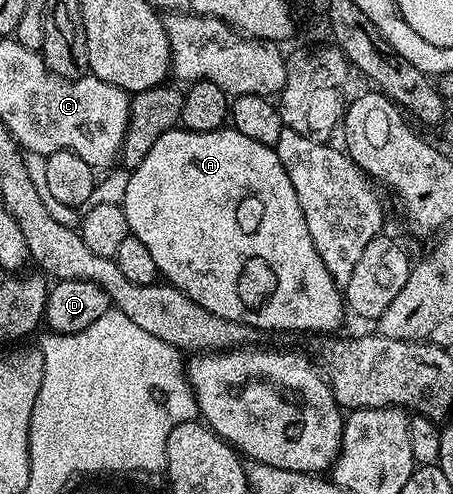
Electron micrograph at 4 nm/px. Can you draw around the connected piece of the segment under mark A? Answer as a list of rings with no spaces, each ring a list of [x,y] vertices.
[[[181,126],[170,128],[164,134],[160,134],[156,138],[156,143],[152,145],[152,150],[148,150],[148,154],[144,154],[144,162],[140,162],[140,166],[136,166],[130,172],[128,190],[124,193],[121,206],[124,210],[124,214],[128,218],[130,235],[140,238],[140,242],[144,242],[144,246],[148,246],[148,251],[152,253],[152,259],[156,262],[161,279],[165,281],[165,283],[172,285],[173,288],[179,288],[181,292],[188,294],[188,298],[192,298],[192,302],[200,302],[200,306],[204,306],[204,310],[212,310],[212,314],[220,314],[220,318],[228,318],[232,322],[244,322],[248,326],[261,330],[263,333],[326,332],[322,334],[330,334],[333,333],[330,331],[341,322],[342,312],[344,313],[343,293],[340,291],[339,284],[332,278],[332,274],[328,274],[328,266],[324,266],[324,262],[320,262],[320,254],[316,254],[316,246],[312,246],[312,234],[308,234],[308,222],[304,222],[304,210],[300,210],[300,202],[296,198],[296,190],[292,190],[292,178],[288,178],[288,174],[280,162],[277,151],[275,151],[271,145],[252,142],[252,138],[244,138],[244,134],[240,134],[232,126],[223,126],[218,128],[215,132],[190,132]]]

